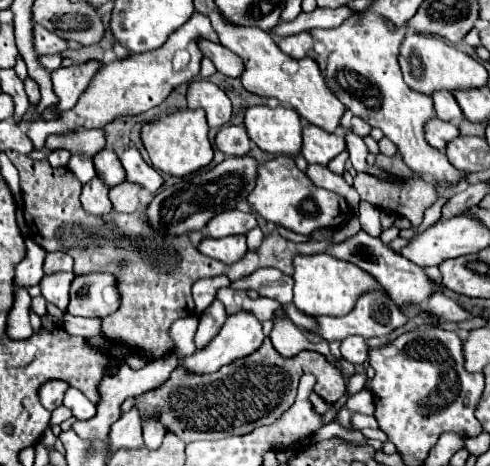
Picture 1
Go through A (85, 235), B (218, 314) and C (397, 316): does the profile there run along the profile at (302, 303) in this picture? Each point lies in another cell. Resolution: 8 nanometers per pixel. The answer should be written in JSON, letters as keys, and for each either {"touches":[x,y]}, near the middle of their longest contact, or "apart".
{"A":{"touches":[303,254]},"B":"apart","C":{"touches":[353,307]}}

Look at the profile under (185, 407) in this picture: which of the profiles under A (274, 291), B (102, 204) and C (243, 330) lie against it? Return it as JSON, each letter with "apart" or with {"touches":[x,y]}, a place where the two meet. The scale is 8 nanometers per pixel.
{"A":"apart","B":"apart","C":{"touches":[223,365]}}

